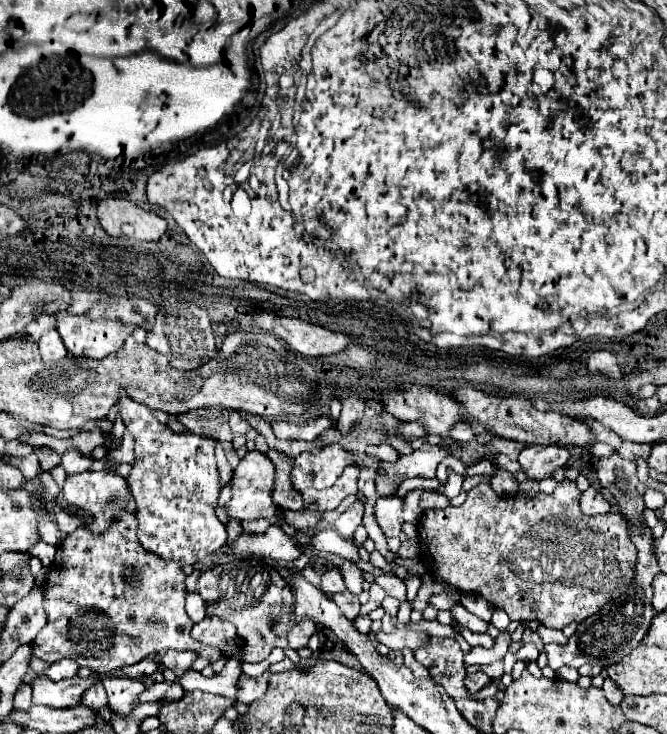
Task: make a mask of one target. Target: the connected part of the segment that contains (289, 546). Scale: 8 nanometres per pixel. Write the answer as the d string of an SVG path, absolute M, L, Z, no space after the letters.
M269 526L267 532L263 532L263 534L251 534L245 530L233 544L225 546L225 554L293 562L301 556L301 550L299 550L299 542L295 538L287 536L277 526Z

